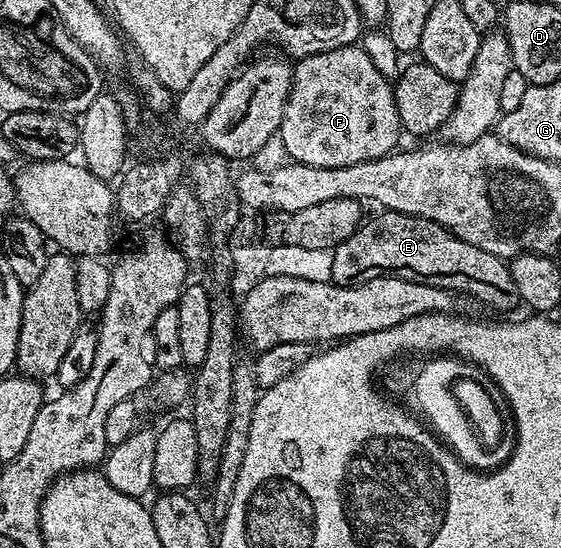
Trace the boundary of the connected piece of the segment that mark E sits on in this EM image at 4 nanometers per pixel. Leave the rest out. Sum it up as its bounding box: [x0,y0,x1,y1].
[331,210,523,310]

